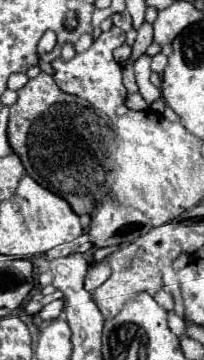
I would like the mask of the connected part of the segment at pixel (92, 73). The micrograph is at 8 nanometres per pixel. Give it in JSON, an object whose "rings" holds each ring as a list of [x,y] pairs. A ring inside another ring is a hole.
{"rings":[[[111,27],[107,33],[101,33],[101,37],[91,45],[89,51],[85,53],[79,53],[75,55],[71,61],[63,61],[63,59],[57,59],[53,61],[53,69],[55,69],[55,83],[65,91],[65,93],[71,93],[71,95],[77,95],[85,101],[89,101],[95,109],[107,113],[109,117],[115,115],[115,109],[119,105],[123,105],[125,101],[125,87],[121,83],[121,67],[119,63],[113,59],[113,49],[123,45],[125,43],[125,33],[117,27]]]}

